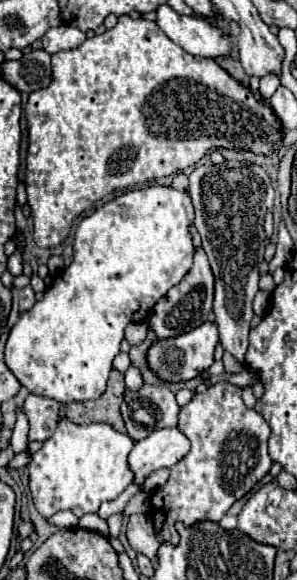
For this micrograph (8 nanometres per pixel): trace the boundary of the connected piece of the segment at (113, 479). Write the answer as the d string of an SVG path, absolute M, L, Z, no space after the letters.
M61 418L55 434L29 462L29 490L39 514L49 518L59 510L71 510L81 518L87 512L97 512L101 502L115 500L133 482L133 472L127 466L131 448L133 440L109 424L79 426Z

